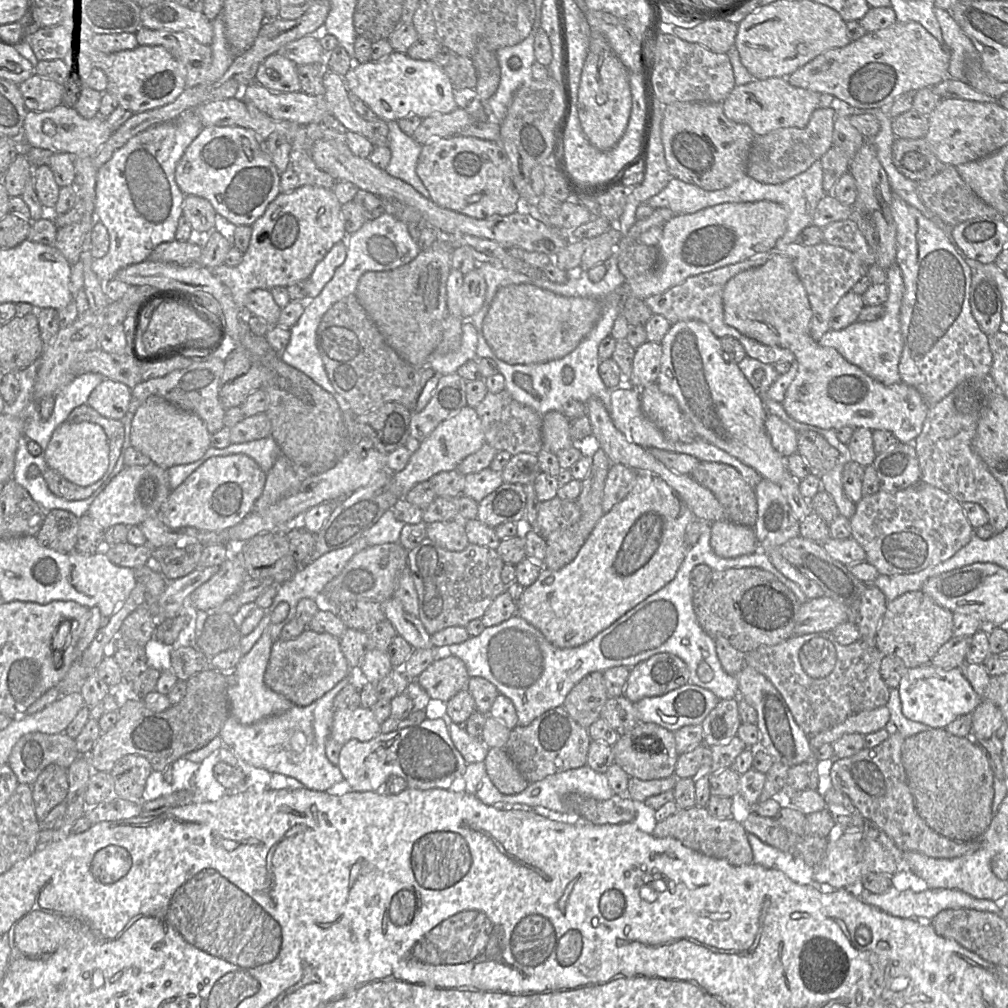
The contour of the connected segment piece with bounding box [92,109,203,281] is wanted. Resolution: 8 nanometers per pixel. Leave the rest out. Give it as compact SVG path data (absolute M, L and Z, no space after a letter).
M196 109L188 110L174 120L149 127L133 136L97 170L94 217L106 227L110 239L108 253L92 260L92 270L101 281L114 279L122 268L148 260L159 244L175 240L185 198L176 183L175 170L185 150L202 129Z

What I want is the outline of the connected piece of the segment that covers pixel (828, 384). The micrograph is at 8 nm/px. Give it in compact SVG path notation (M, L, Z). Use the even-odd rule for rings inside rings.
M775 254L764 264L736 274L726 283L722 297L726 324L762 344L786 348L796 357L798 372L781 402L786 413L794 420L829 430L843 426L864 427L871 431L886 430L903 444L913 443L921 433L929 406L915 388L904 382L886 386L847 362L834 348L821 346L813 340L810 334L812 309L791 258Z

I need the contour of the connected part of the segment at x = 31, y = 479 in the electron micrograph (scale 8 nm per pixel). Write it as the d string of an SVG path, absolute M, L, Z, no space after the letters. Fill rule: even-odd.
M22 436L18 441L15 455L13 479L22 485L31 497L44 510L63 509L70 511L78 518L87 514L90 504L105 487L102 485L90 497L84 500L69 501L53 494L44 479L44 472L48 467L44 453L34 456L27 448L28 438Z

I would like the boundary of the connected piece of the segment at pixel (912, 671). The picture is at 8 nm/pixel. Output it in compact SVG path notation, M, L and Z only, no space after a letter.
M930 664L908 668L898 691L903 714L931 728L945 728L959 716L972 713L982 701L959 668L943 669Z

